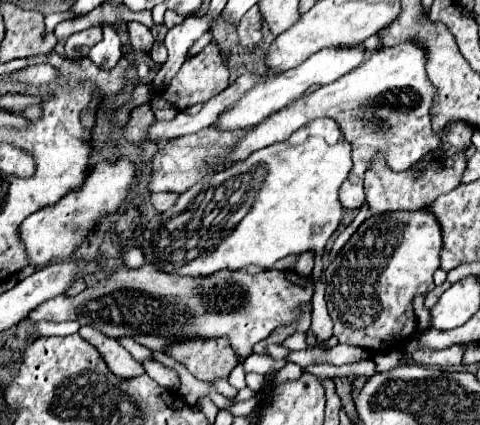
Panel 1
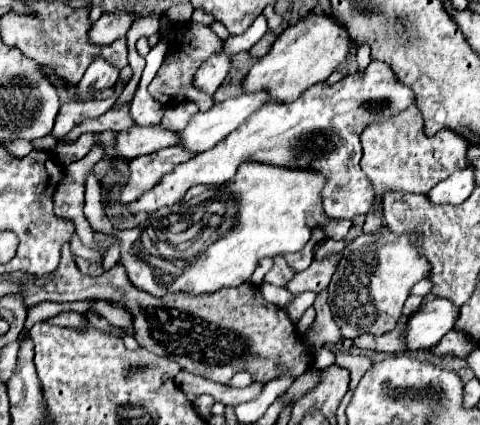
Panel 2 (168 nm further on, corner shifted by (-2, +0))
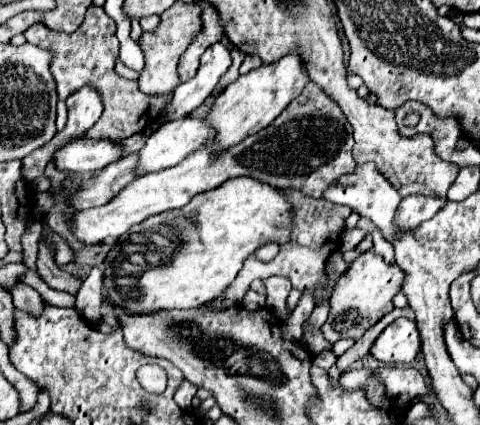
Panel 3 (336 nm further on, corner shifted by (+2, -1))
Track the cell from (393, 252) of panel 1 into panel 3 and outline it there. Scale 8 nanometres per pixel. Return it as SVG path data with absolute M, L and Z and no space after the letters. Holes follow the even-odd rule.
M374 251L362 253L350 265L350 269L342 273L340 279L336 281L336 287L330 297L330 315L322 325L322 333L326 341L334 345L338 339L344 337L360 339L366 333L366 329L370 329L374 323L378 323L386 313L394 309L390 297L394 297L400 291L402 279L404 273L400 271L398 265L386 265L384 259Z

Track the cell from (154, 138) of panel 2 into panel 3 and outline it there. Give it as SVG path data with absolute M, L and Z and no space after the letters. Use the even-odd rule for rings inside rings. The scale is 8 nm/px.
M80 139L64 145L52 159L58 171L68 173L100 173L108 163L122 157L120 147L114 141Z

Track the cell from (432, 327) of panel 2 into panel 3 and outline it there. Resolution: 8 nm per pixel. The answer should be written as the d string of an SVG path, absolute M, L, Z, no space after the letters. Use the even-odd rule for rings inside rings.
M400 317L380 333L370 349L370 355L386 365L402 365L414 361L418 351L420 335L416 329L416 321Z

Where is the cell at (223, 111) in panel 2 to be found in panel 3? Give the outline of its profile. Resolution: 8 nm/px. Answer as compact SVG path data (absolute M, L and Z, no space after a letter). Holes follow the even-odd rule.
M182 117L176 121L166 121L164 125L160 125L144 143L144 147L138 151L138 163L136 163L136 175L148 175L148 173L156 173L168 167L174 167L176 163L180 163L186 155L194 153L196 149L200 149L204 145L204 141L212 139L214 131L204 123L204 119L192 119L192 117Z

